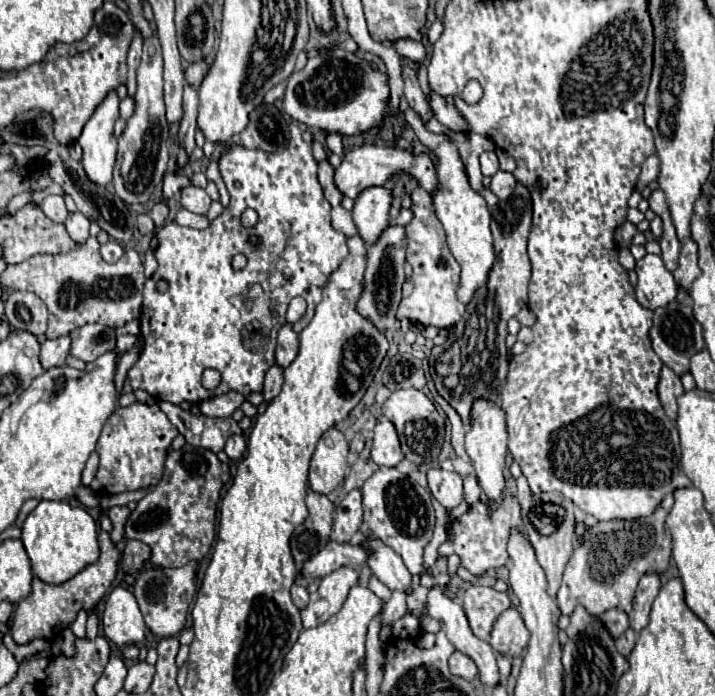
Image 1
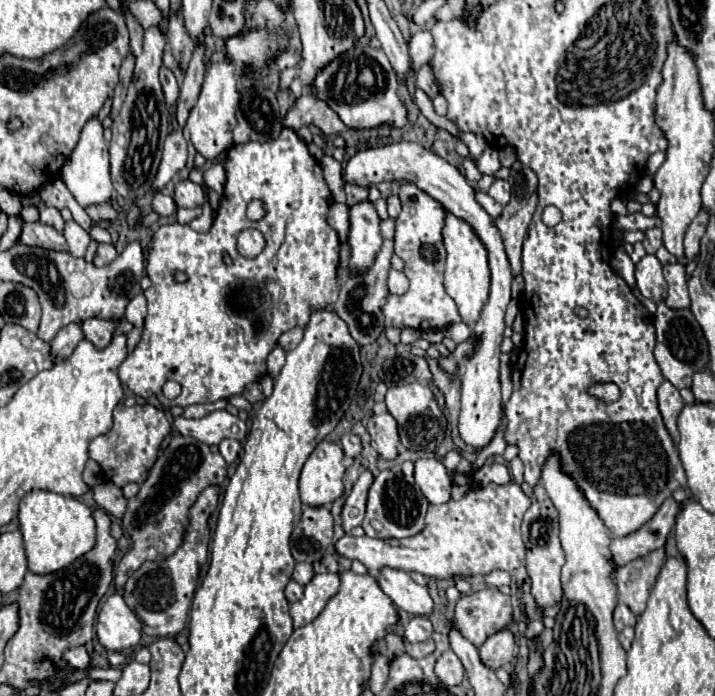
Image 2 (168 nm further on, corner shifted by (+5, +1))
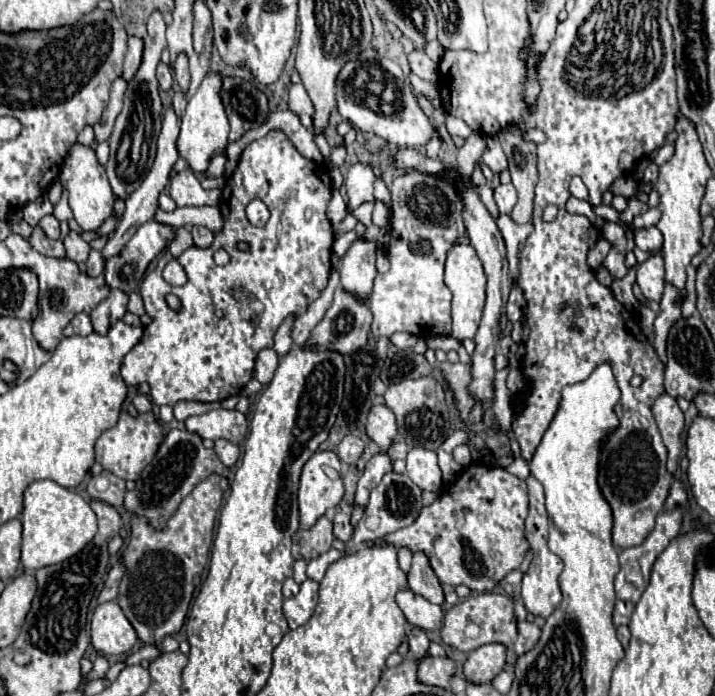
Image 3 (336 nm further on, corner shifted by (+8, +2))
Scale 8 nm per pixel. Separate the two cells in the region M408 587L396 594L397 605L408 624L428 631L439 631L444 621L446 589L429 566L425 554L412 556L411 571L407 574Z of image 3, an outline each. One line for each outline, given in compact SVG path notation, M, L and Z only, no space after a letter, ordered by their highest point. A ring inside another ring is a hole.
M417 552L412 556L411 571L407 576L408 587L414 593L425 597L431 603L445 607L444 594L446 589L444 585L440 584L439 579L431 570L425 554Z
M409 587L400 589L396 594L397 605L403 611L408 624L428 631L439 631L444 621L445 607L431 603L414 593Z

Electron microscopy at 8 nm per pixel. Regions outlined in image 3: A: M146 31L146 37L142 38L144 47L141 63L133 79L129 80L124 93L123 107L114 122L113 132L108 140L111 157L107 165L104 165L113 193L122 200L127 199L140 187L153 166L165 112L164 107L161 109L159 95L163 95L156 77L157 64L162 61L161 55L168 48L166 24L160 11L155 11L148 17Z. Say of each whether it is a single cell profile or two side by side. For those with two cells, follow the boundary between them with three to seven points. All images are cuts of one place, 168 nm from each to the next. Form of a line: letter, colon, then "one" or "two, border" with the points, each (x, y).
A: one

